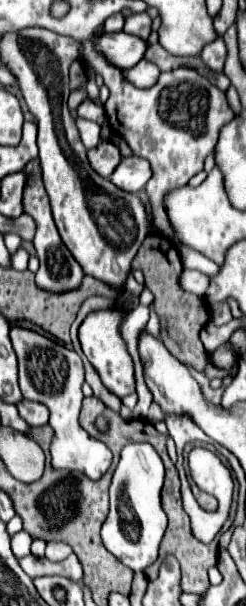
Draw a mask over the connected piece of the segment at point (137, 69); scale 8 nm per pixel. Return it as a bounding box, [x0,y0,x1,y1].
[122,62,160,88]

